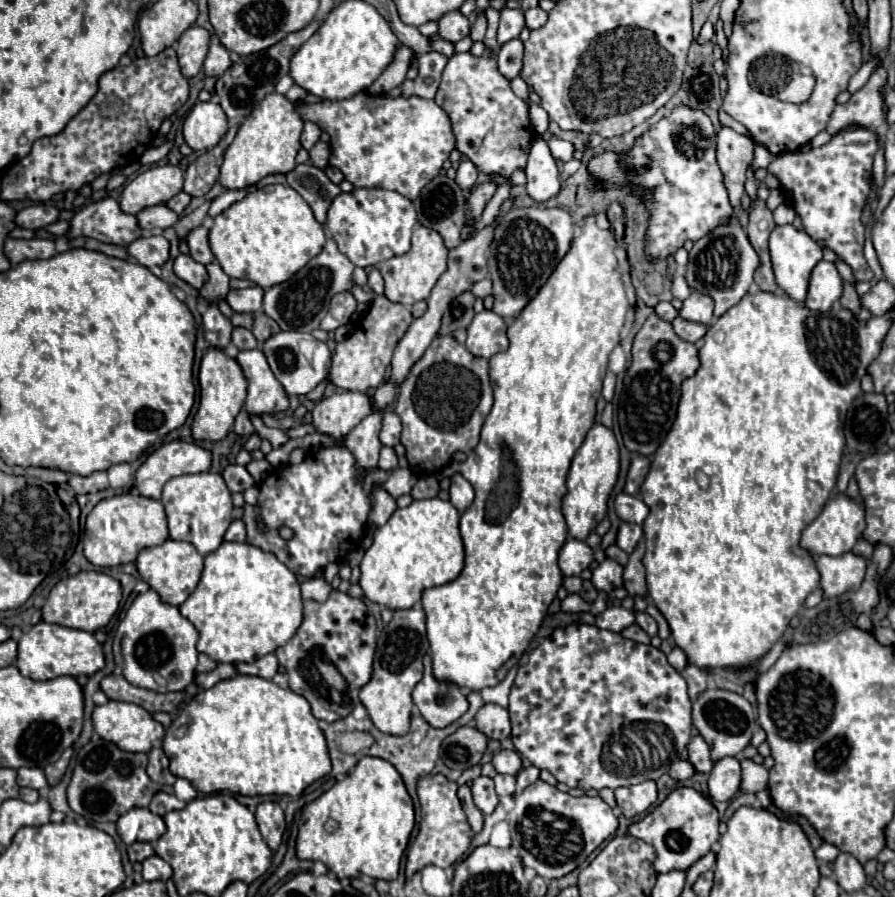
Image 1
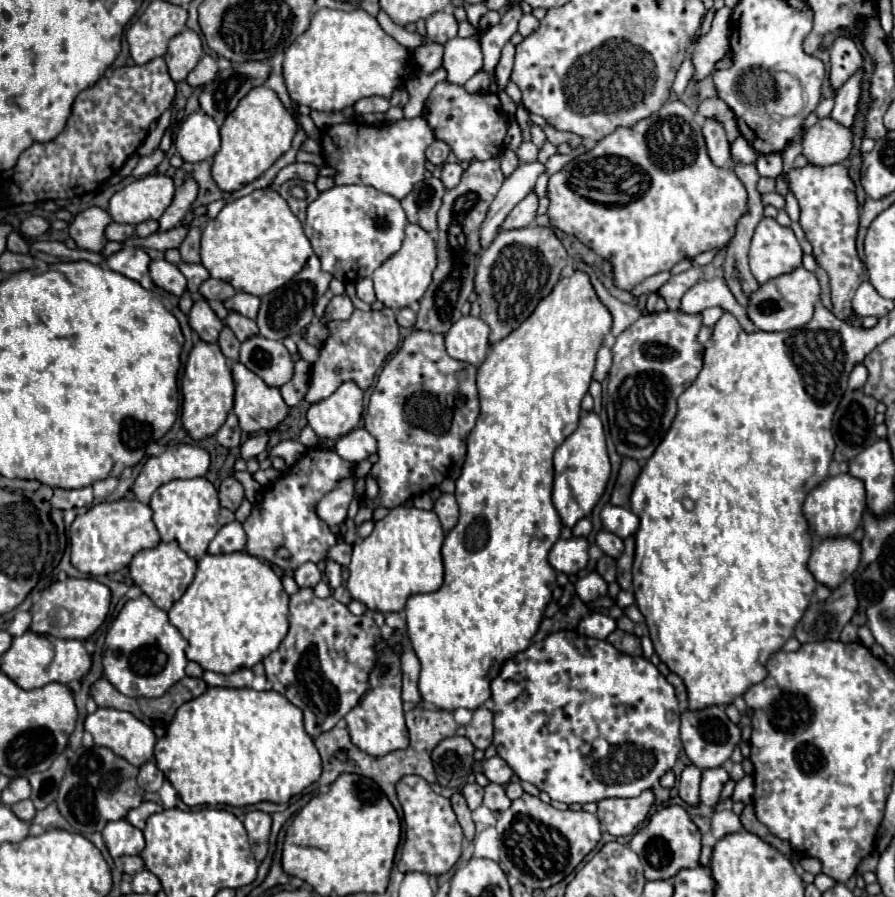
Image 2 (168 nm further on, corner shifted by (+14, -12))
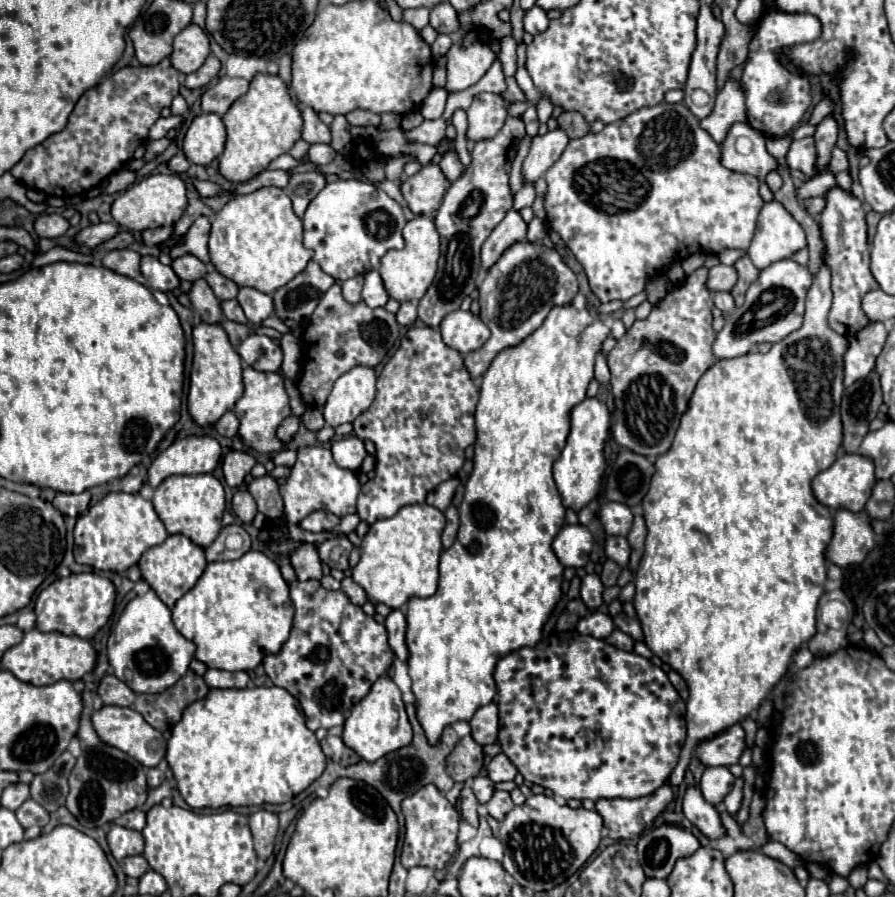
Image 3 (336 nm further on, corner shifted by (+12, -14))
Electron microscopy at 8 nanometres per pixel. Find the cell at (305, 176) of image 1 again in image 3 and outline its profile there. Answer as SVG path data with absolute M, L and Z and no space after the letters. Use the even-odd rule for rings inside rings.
M306 172L306 174L292 174L288 186L284 188L284 192L288 194L288 198L294 204L294 212L298 218L304 216L304 210L308 208L308 204L318 196L318 192L326 186L326 180L322 174L318 172Z

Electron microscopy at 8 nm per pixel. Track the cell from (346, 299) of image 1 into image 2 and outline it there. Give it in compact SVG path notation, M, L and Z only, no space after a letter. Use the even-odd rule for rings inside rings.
M338 294L330 300L322 322L330 322L330 320L348 320L350 314L354 312L354 304L348 298L348 294Z

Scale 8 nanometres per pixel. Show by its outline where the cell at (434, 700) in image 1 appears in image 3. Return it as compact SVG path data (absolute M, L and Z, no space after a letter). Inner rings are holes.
M392 610L384 622L388 630L388 644L400 662L408 662L408 646L406 646L406 618L400 610Z

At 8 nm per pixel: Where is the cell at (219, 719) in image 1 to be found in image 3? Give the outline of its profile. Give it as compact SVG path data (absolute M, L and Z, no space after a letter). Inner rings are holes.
M256 686L242 690L210 690L202 700L190 704L182 720L172 728L166 762L176 778L178 790L190 808L258 806L290 802L306 790L326 768L326 756L314 732L306 728L306 716L294 696L278 686Z

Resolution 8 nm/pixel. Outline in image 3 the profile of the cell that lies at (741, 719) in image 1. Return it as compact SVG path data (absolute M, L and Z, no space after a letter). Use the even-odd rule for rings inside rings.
M734 724L718 736L700 742L696 754L704 766L732 766L738 762L744 746L744 730L740 724Z

